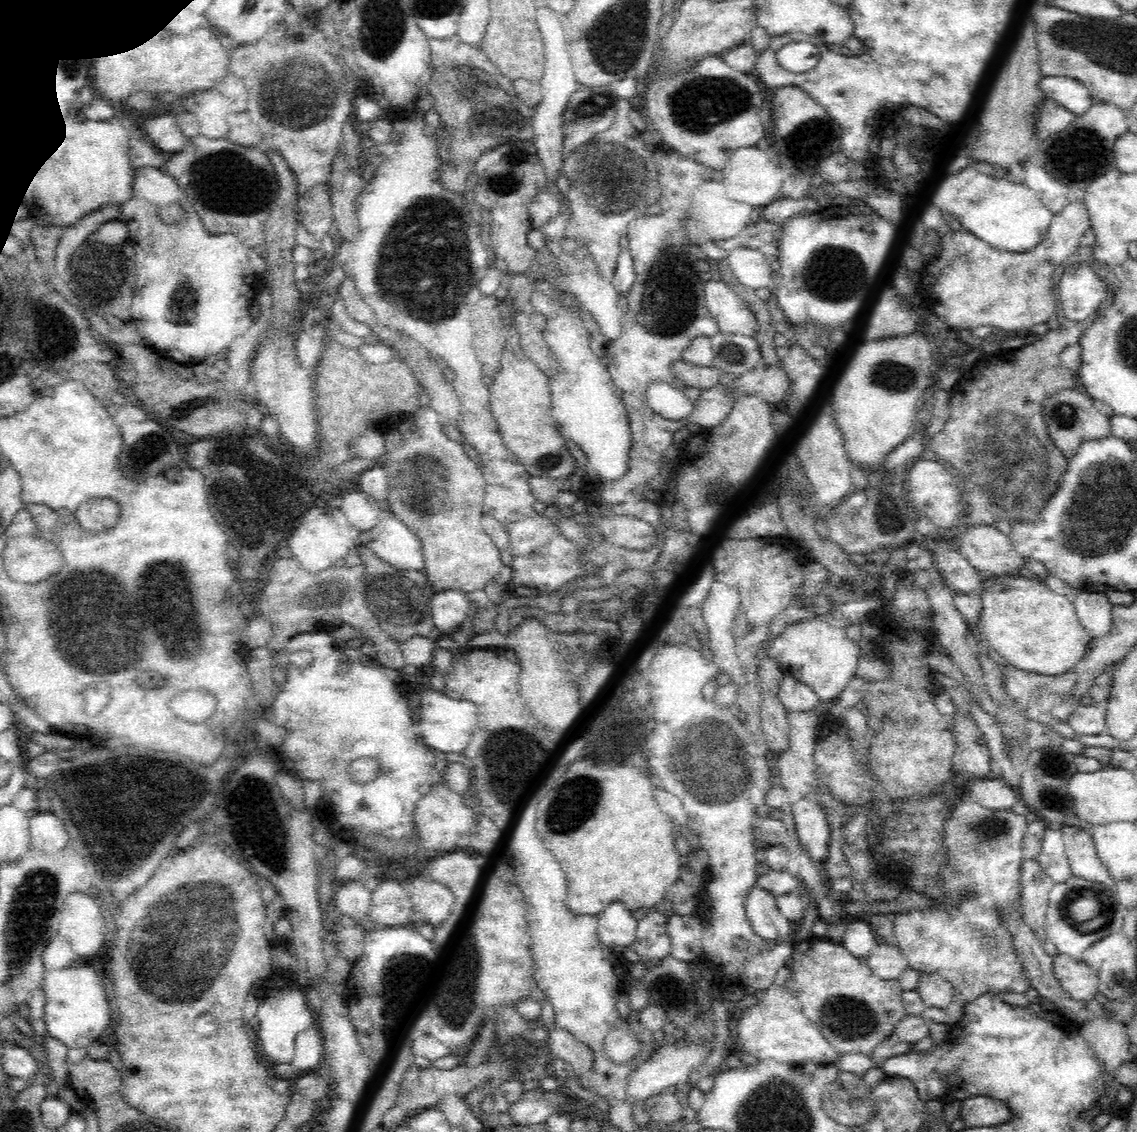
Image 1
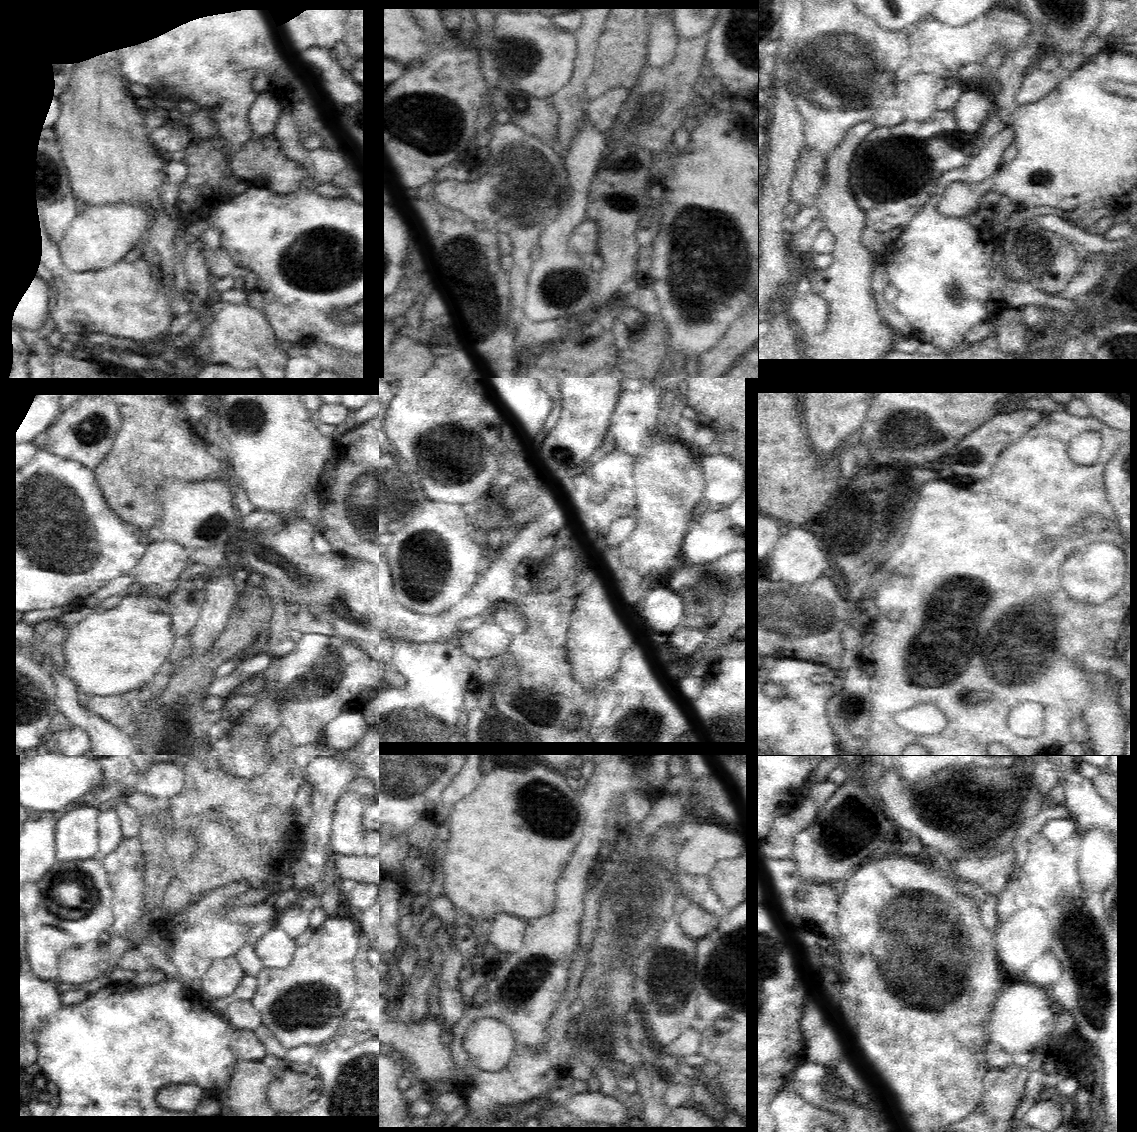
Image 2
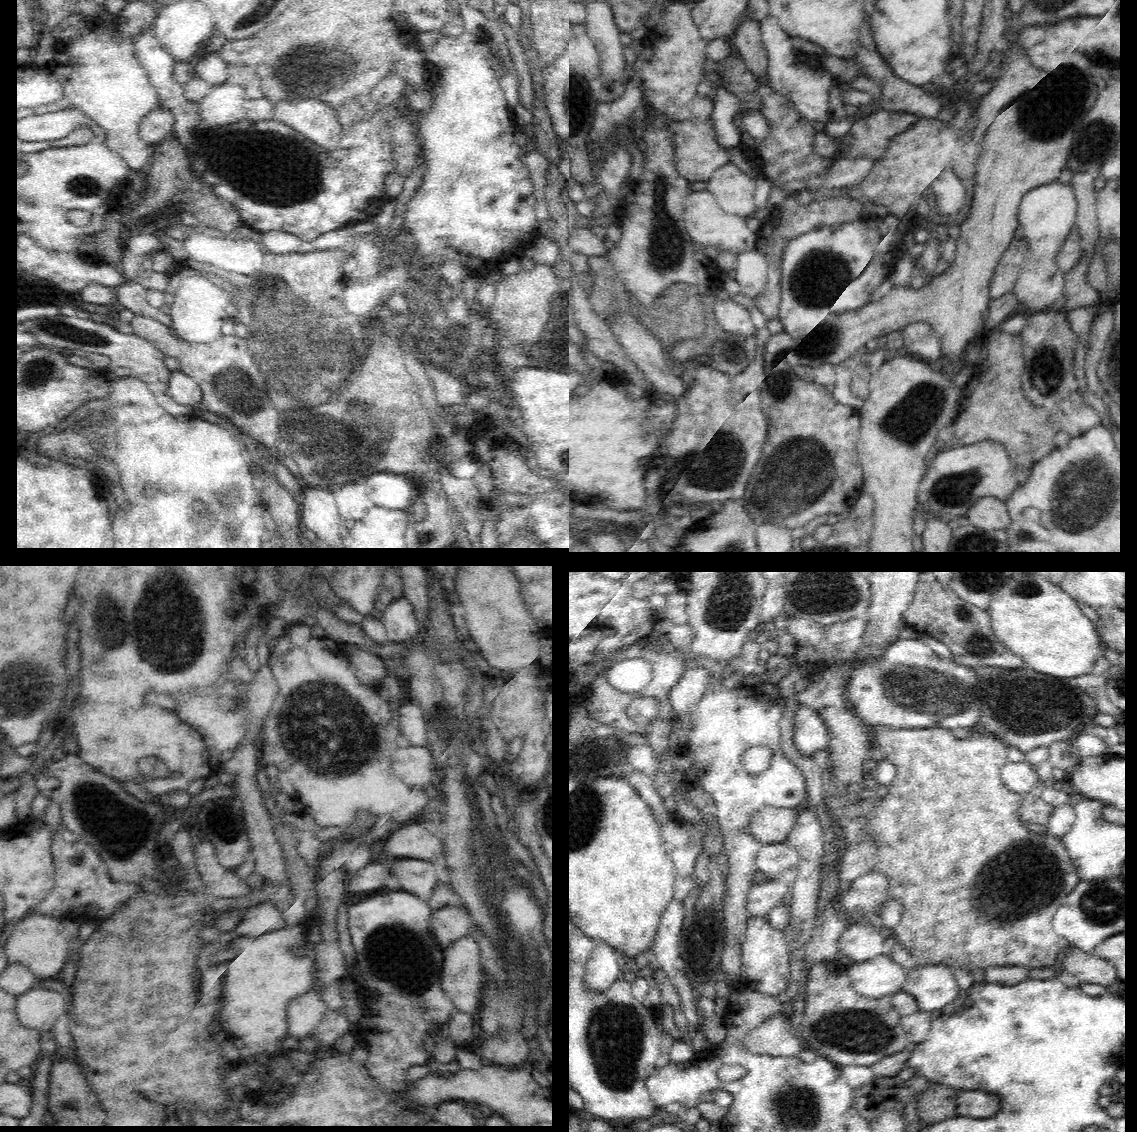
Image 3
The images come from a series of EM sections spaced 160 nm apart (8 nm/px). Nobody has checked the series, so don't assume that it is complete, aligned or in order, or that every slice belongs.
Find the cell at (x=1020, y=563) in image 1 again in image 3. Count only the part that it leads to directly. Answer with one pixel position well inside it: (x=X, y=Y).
(x=992, y=515)

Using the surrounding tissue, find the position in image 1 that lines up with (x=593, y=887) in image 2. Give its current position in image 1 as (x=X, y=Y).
(x=523, y=887)

